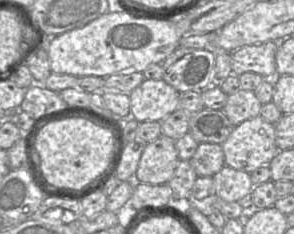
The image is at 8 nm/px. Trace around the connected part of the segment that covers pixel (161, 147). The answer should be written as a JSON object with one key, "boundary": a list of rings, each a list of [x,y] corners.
{"boundary":[[[160,136],[146,145],[134,181],[152,185],[168,184],[179,163],[176,141]]]}

